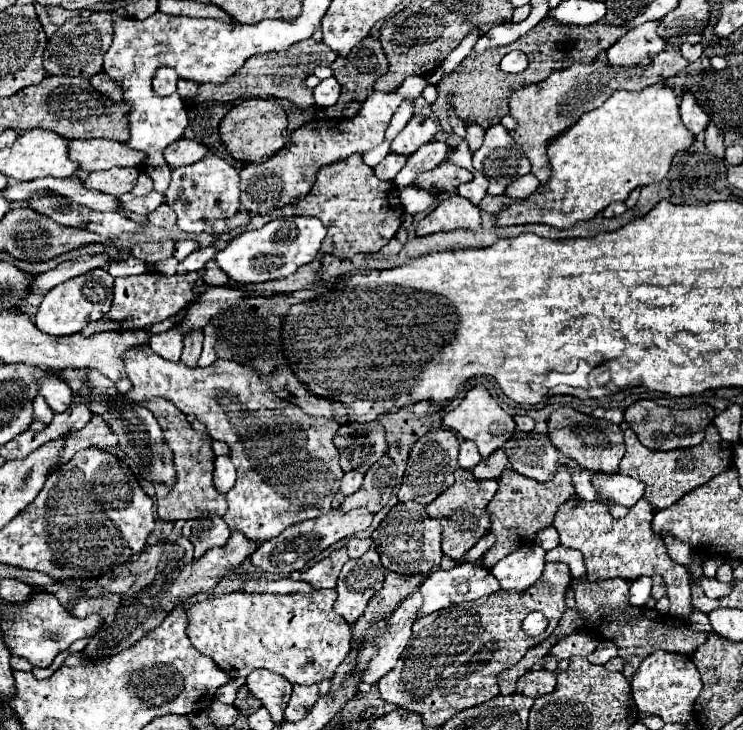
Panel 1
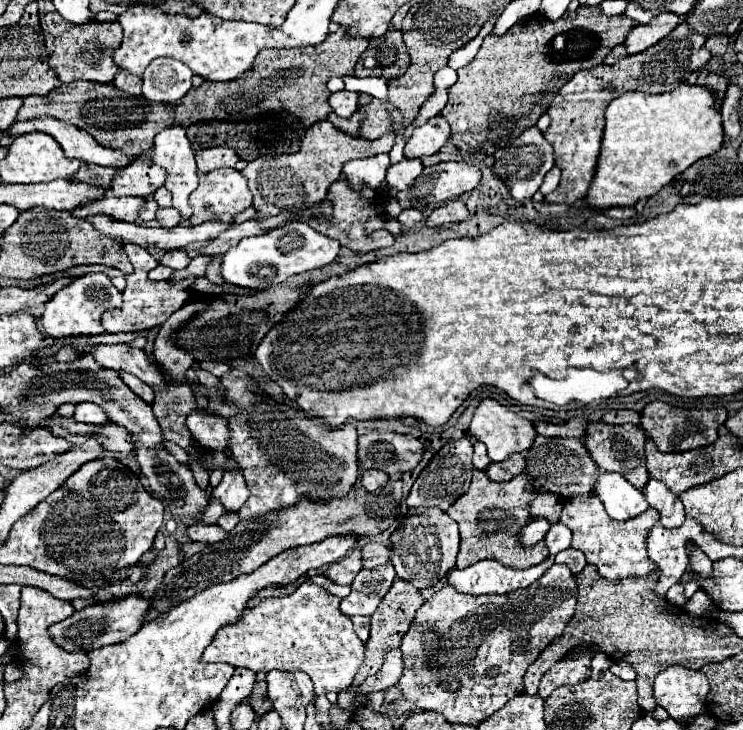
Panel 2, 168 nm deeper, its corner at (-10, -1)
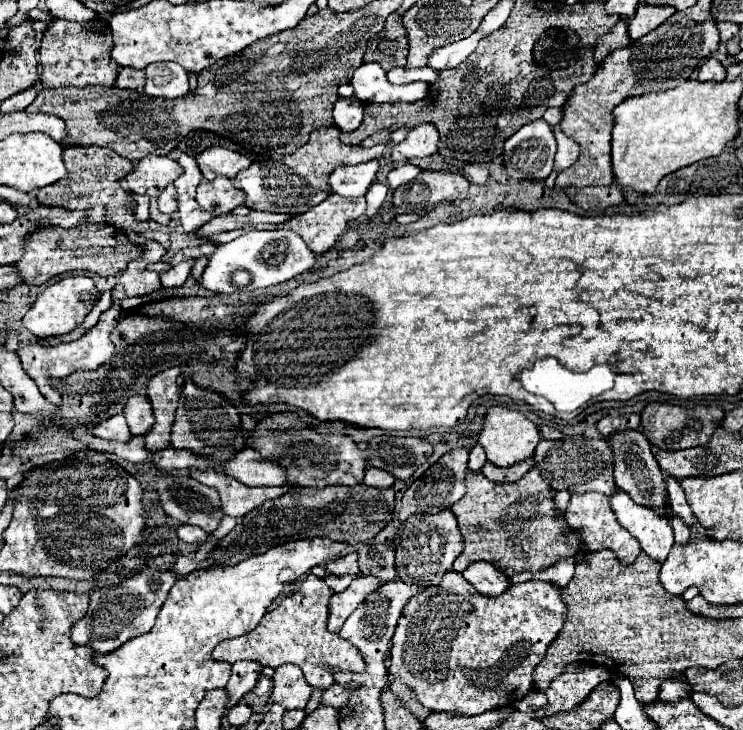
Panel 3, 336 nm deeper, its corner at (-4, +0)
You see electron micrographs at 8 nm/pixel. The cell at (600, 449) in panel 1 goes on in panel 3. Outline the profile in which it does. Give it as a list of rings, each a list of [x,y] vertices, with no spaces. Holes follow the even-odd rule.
[[[618,431],[612,437],[608,437],[612,449],[614,449],[614,479],[620,489],[624,489],[636,503],[656,511],[662,517],[674,515],[670,509],[670,501],[664,487],[664,475],[656,463],[656,457],[652,453],[650,441],[640,431]]]

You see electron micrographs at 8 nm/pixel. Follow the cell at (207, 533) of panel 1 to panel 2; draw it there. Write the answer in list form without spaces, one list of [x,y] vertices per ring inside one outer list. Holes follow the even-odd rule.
[[[192,524],[188,526],[188,538],[194,542],[204,542],[204,544],[216,544],[228,538],[228,534],[218,526],[218,524]]]

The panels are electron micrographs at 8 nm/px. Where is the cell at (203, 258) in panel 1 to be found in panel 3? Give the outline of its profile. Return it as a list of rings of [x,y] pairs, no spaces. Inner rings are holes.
[[[188,259],[188,261],[182,261],[182,263],[170,267],[166,273],[160,273],[160,283],[162,283],[162,287],[164,287],[164,289],[168,289],[168,287],[182,287],[184,281],[188,279],[188,275],[190,275],[192,263],[194,263],[194,261]]]

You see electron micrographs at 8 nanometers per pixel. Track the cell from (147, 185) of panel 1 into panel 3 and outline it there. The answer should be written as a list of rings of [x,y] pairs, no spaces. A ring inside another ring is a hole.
[[[168,185],[168,189],[164,189],[162,195],[158,197],[158,207],[160,207],[162,213],[168,213],[168,215],[176,213],[176,209],[178,209],[178,193],[176,193],[176,189],[172,185]]]

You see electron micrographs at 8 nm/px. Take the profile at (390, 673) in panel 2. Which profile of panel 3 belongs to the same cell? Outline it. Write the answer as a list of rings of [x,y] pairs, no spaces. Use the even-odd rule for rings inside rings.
[[[332,685],[332,687],[328,687],[328,689],[322,691],[320,703],[322,703],[322,705],[330,705],[330,707],[334,707],[334,709],[340,709],[342,705],[346,705],[348,695],[350,695],[350,691],[344,689],[342,685]]]

